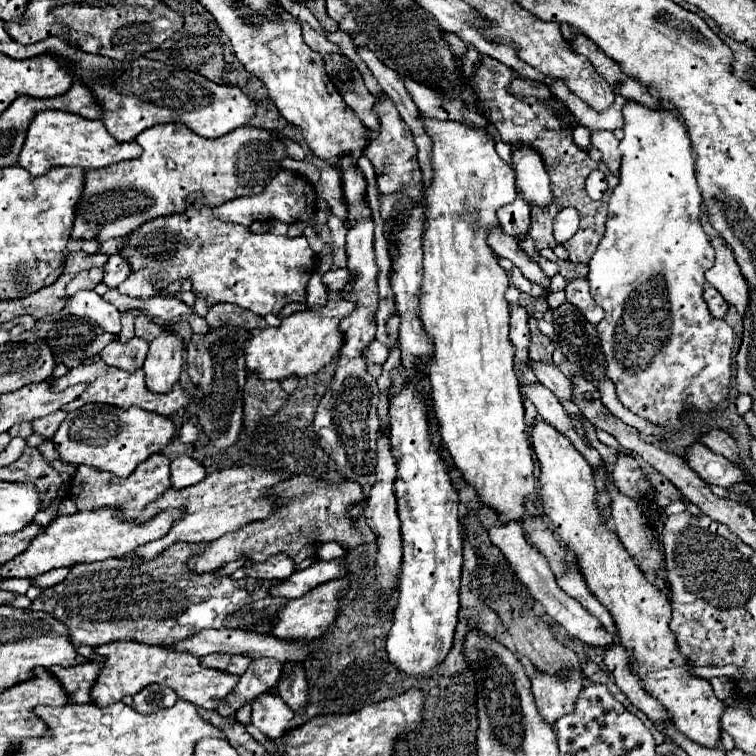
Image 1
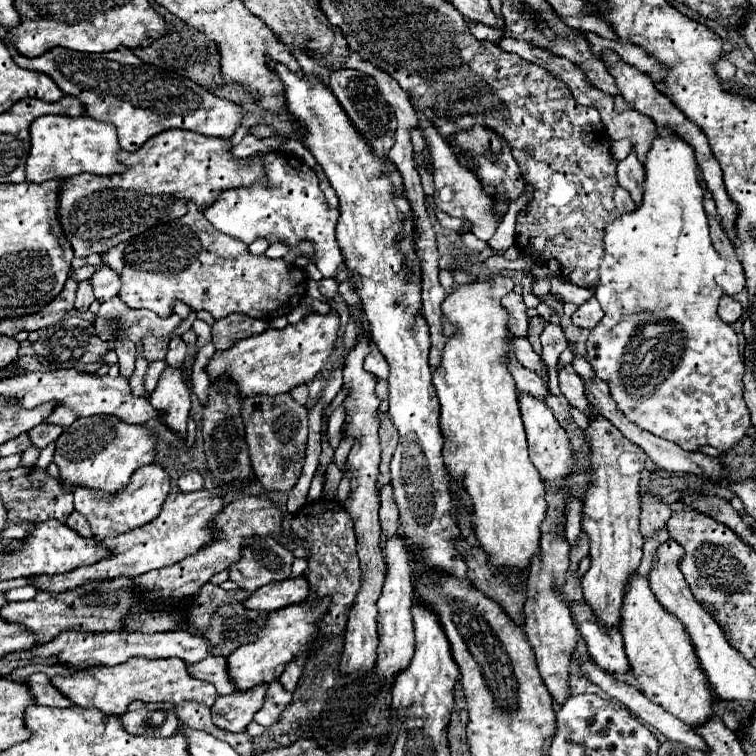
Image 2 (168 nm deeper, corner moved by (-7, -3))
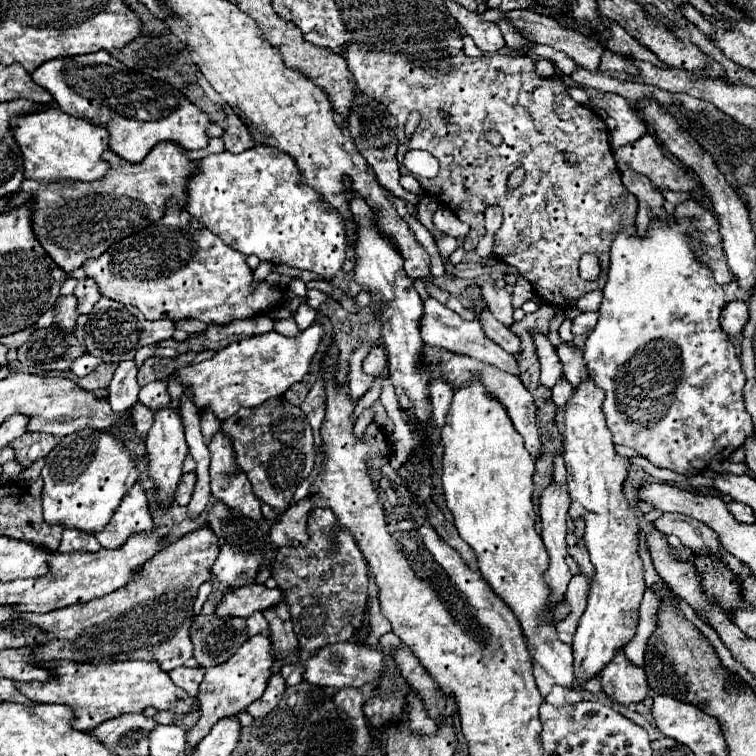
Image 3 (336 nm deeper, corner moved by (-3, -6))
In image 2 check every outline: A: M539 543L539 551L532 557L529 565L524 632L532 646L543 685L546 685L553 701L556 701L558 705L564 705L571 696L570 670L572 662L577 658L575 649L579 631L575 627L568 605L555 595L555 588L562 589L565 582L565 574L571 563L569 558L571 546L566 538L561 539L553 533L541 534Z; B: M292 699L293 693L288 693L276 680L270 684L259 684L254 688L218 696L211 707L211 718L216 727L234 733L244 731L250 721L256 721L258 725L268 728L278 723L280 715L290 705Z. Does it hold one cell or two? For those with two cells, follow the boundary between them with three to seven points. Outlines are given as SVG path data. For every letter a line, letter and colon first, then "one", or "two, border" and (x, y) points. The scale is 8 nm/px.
A: one
B: two, border (269, 684), (261, 706), (252, 717), (253, 720)

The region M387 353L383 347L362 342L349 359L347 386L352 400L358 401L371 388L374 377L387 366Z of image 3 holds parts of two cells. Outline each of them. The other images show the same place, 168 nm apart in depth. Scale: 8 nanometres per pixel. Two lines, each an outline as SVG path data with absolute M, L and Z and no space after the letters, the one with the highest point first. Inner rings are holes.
M362 342L357 349L354 349L349 359L349 374L347 386L352 400L358 401L371 388L374 377L369 376L363 370L364 358L373 347L371 342Z
M373 345L366 358L364 358L363 370L369 376L376 377L387 366L387 353L383 347Z

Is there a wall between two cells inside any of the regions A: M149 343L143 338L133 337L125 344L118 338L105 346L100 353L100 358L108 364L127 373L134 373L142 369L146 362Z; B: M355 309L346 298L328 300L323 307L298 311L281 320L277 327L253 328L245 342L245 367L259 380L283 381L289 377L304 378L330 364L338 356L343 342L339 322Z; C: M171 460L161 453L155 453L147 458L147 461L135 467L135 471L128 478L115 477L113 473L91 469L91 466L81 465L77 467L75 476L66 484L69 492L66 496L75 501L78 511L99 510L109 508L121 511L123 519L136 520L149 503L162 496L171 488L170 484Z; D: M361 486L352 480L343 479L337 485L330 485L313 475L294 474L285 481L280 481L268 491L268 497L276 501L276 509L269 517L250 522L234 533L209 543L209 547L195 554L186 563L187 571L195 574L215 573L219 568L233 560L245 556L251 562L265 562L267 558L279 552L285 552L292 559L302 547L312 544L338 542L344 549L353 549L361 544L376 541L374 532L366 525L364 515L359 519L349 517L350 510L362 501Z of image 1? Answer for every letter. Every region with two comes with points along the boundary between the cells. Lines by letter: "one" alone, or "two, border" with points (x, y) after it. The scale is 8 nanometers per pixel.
A: one
B: one
C: one
D: one

